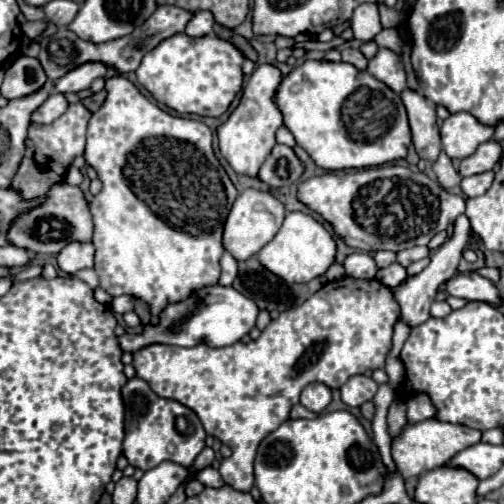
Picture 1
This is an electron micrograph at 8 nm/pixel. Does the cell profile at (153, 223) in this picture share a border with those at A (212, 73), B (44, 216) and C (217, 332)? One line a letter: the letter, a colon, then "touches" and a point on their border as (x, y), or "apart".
A: touches (191, 115)
B: touches (92, 221)
C: touches (181, 301)

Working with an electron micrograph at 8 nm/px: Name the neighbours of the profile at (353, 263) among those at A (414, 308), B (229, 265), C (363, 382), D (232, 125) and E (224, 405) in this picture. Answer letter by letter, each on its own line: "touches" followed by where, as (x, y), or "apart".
A: apart
B: apart
C: apart
D: apart
E: touches (359, 278)

